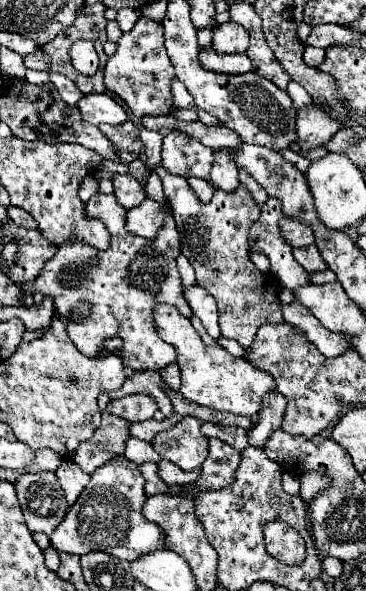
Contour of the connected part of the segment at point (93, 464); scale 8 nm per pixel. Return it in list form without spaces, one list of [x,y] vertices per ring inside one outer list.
[[[105,412],[102,414],[100,428],[92,434],[90,440],[84,440],[78,446],[72,460],[86,474],[92,474],[98,466],[114,458],[114,454],[124,454],[126,440],[128,440],[128,421]]]

